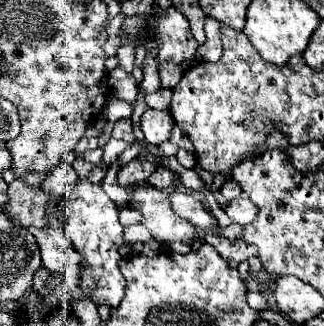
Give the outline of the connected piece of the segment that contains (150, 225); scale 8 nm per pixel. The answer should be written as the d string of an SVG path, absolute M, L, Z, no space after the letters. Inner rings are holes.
M135 188L131 192L131 208L141 212L141 224L161 244L171 244L177 240L191 244L195 238L195 228L189 220L177 216L171 210L167 196L167 192L157 188Z

